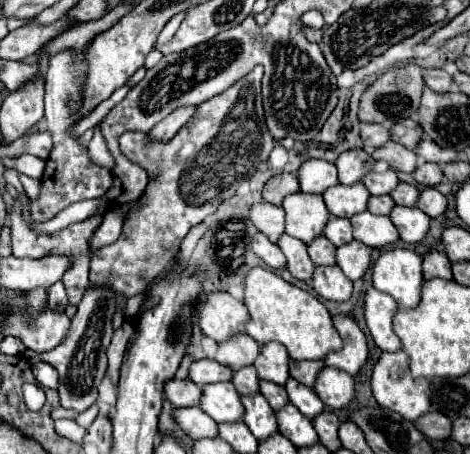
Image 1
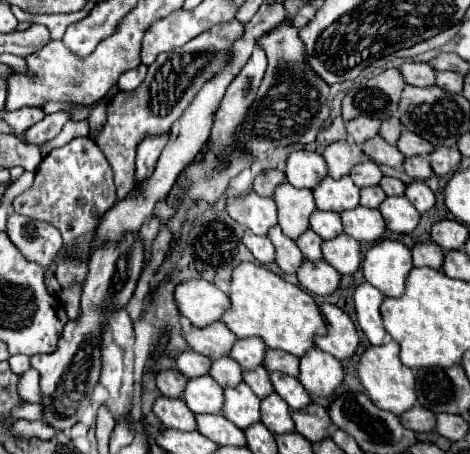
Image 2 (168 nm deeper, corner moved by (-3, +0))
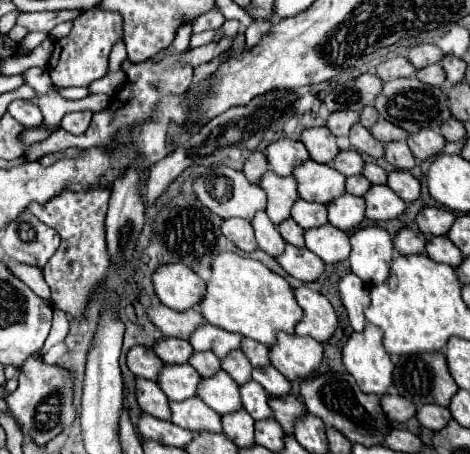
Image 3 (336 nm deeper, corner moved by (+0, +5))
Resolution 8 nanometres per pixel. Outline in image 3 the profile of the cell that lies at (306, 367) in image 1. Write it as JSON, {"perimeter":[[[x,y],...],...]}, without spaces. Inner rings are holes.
{"perimeter":[[[245,339],[241,345],[241,351],[249,357],[249,361],[253,363],[253,367],[261,367],[261,365],[271,365],[271,361],[267,361],[267,345],[253,341],[253,339]]]}

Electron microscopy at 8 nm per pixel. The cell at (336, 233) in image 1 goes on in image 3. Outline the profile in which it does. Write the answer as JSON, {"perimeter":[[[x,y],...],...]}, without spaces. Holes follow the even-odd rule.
{"perimeter":[[[299,199],[291,209],[291,219],[295,219],[295,223],[301,225],[303,229],[327,225],[327,205],[309,203],[309,201]]]}

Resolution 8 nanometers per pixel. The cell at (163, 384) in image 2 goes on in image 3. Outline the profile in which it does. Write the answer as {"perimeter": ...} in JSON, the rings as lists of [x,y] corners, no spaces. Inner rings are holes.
{"perimeter":[[[141,345],[133,347],[127,353],[127,365],[137,377],[151,381],[155,381],[155,377],[159,377],[159,369],[163,369],[163,361],[155,355],[155,351]]]}

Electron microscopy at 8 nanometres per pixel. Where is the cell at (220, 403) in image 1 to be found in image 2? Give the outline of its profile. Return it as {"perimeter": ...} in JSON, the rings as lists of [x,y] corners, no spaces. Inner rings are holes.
{"perimeter":[[[208,374],[186,382],[182,400],[194,414],[218,414],[222,410],[222,386]]]}

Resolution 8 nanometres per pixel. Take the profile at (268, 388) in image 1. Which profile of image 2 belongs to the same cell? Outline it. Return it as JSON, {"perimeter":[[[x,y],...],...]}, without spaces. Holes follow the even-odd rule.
{"perimeter":[[[258,366],[254,370],[246,370],[244,372],[244,382],[252,388],[252,392],[258,396],[258,398],[264,398],[266,394],[272,394],[274,388],[270,386],[268,382],[268,370],[264,370],[264,366]]]}

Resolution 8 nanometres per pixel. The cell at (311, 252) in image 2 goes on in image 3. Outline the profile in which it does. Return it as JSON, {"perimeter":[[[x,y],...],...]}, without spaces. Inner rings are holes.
{"perimeter":[[[293,219],[283,221],[277,229],[279,229],[281,237],[283,237],[289,245],[295,245],[295,247],[305,247],[305,241],[303,241],[303,233],[305,233],[305,229],[303,229],[303,227],[299,227]]]}

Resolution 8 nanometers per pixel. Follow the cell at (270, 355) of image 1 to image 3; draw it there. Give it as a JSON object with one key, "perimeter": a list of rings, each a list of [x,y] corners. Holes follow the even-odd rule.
{"perimeter":[[[201,325],[189,339],[195,351],[213,351],[219,359],[227,357],[227,353],[241,349],[243,335],[219,329],[215,325]]]}

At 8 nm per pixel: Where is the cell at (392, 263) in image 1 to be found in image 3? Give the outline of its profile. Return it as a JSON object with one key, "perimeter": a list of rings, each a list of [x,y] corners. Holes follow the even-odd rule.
{"perimeter":[[[363,227],[351,235],[351,271],[369,287],[381,285],[387,281],[389,271],[391,271],[391,261],[395,259],[395,247],[393,247],[393,237],[379,227]]]}

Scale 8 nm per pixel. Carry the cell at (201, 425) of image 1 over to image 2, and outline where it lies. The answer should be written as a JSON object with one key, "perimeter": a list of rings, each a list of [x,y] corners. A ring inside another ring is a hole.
{"perimeter":[[[158,396],[152,406],[152,412],[160,418],[160,422],[166,428],[174,428],[174,430],[182,430],[182,432],[196,430],[194,414],[188,410],[188,406],[180,398]]]}

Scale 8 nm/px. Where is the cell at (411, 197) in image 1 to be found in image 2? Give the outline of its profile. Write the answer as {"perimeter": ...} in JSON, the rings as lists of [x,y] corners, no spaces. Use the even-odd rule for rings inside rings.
{"perimeter":[[[384,176],[384,178],[380,180],[380,186],[382,186],[382,190],[384,190],[388,196],[402,196],[402,194],[404,194],[404,182],[400,182],[398,178]]]}

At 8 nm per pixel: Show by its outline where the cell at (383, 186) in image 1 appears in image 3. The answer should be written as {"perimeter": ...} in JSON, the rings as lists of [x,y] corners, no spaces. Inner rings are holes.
{"perimeter":[[[341,151],[339,157],[335,157],[335,161],[333,161],[333,167],[337,171],[341,171],[345,177],[361,175],[363,165],[365,165],[365,161],[361,159],[361,155],[357,151]]]}

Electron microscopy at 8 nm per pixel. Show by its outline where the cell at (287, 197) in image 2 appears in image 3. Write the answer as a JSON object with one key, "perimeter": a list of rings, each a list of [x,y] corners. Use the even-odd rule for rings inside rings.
{"perimeter":[[[273,171],[265,173],[259,183],[267,193],[267,215],[275,225],[291,217],[291,205],[299,199],[297,181],[293,177],[279,177]]]}

